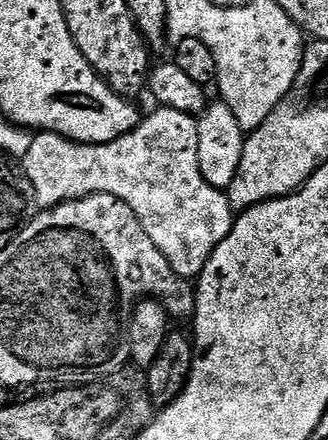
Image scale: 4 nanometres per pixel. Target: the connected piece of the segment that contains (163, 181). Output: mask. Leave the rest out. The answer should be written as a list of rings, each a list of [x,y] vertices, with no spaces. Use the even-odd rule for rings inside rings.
[[[158,108],[155,109],[155,111],[155,114],[150,114],[147,118],[145,115],[132,132],[128,132],[124,136],[120,136],[108,144],[100,144],[99,146],[86,146],[83,142],[71,142],[68,138],[62,138],[58,134],[51,134],[49,132],[35,133],[33,137],[31,137],[28,152],[20,160],[20,165],[32,184],[34,200],[39,207],[49,208],[51,206],[60,206],[63,202],[76,202],[79,198],[87,198],[93,194],[107,194],[108,196],[116,196],[120,200],[124,200],[124,204],[128,204],[128,208],[132,208],[132,212],[136,212],[136,220],[140,220],[144,232],[148,232],[148,236],[152,236],[152,244],[156,244],[156,248],[160,248],[160,252],[164,252],[168,264],[172,264],[174,271],[176,271],[181,278],[194,280],[197,279],[198,275],[201,274],[204,267],[208,264],[208,260],[212,256],[214,249],[226,239],[228,232],[234,227],[236,214],[231,207],[227,191],[218,190],[212,184],[208,184],[208,180],[204,180],[204,176],[200,172],[198,118],[174,110]]]

